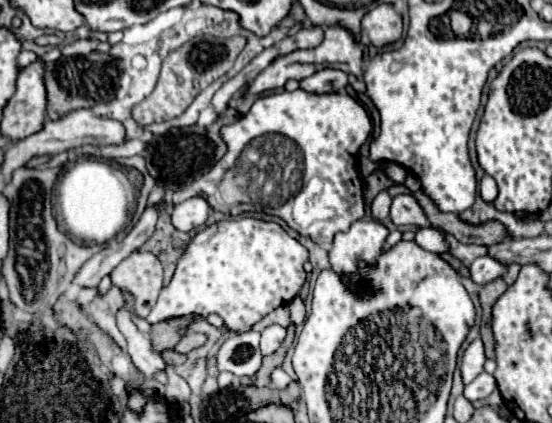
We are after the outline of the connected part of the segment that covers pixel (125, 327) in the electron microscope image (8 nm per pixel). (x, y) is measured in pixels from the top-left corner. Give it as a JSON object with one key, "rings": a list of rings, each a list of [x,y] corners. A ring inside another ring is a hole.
{"rings":[[[126,309],[118,313],[118,327],[122,329],[128,341],[128,355],[132,357],[134,367],[144,375],[144,379],[152,379],[156,373],[166,369],[166,363],[162,361],[162,357],[152,351],[148,337],[136,329]]]}

